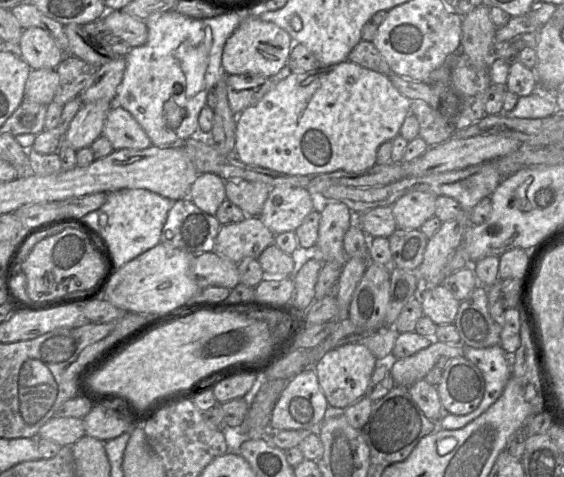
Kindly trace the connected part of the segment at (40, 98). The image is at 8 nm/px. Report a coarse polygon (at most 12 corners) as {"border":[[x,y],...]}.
{"border":[[31,69],[24,100],[48,105],[59,75],[56,69]]}

